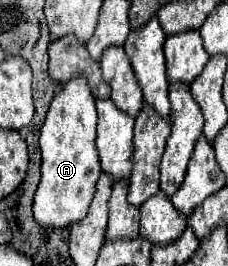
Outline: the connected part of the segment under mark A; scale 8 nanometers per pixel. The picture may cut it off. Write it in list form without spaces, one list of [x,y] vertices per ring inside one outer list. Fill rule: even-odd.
[[[75,77],[51,101],[47,119],[41,127],[41,183],[35,191],[33,215],[43,229],[65,229],[87,215],[95,183],[101,175],[95,151],[95,99],[85,77]]]

